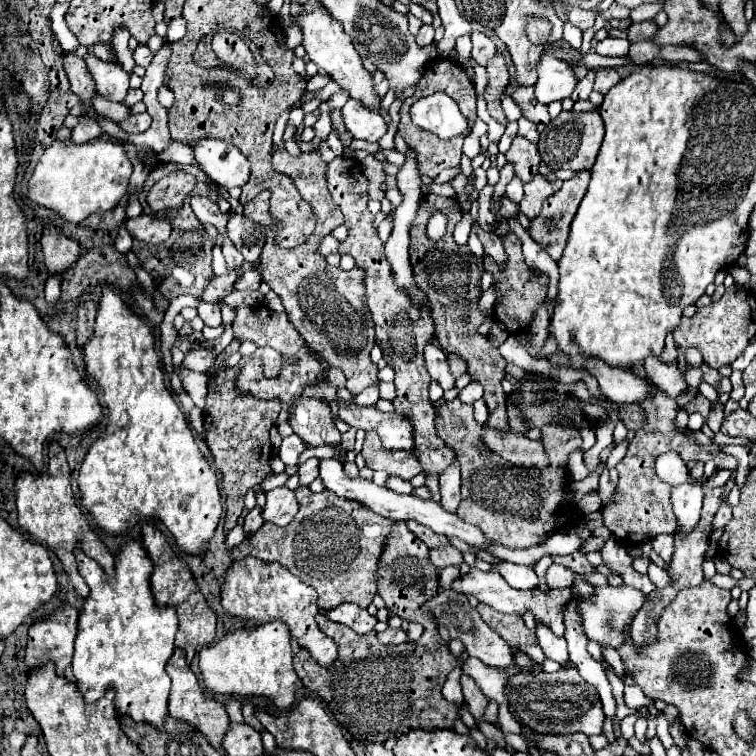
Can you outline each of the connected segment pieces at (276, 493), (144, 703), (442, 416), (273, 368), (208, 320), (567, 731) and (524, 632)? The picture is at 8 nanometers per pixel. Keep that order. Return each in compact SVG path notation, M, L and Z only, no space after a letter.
M279 487L267 493L267 505L263 509L265 521L285 527L293 521L297 511L299 511L299 501L295 499L295 491L287 487Z
M135 539L121 549L115 557L115 575L107 575L101 565L89 559L81 549L75 551L75 559L89 585L89 595L77 621L77 639L71 663L79 691L87 703L95 703L95 699L113 687L121 715L129 713L133 721L147 721L163 727L171 687L165 663L175 649L177 611L169 605L157 607L155 603L149 583L153 561L145 551L143 541Z
M459 399L447 401L437 409L437 429L441 439L455 451L461 463L461 503L457 517L473 523L491 541L499 541L509 549L525 549L543 545L559 527L561 515L571 515L575 509L563 505L563 495L569 489L567 461L571 451L581 449L581 435L577 429L545 425L541 427L541 443L545 447L549 465L545 469L527 469L513 465L505 467L499 455L481 447L481 427L473 419L473 405Z
M257 349L255 357L263 359L265 375L267 377L279 377L279 373L281 373L281 361L283 361L283 355L279 351L275 351L275 349Z
M199 303L197 311L199 311L199 317L203 319L205 325L209 325L209 327L219 327L221 325L221 309L217 305L213 305L213 303Z
M575 667L571 669L559 669L555 673L525 673L517 671L507 679L505 685L505 697L509 703L509 711L513 717L541 733L541 735L573 735L573 733L585 733L589 735L601 735L605 715L601 709L599 693L593 685L589 685Z
M477 605L477 611L479 615L483 617L483 621L495 631L499 633L509 645L513 645L515 649L519 645L535 645L537 643L537 637L533 635L533 631L529 631L521 619L521 615L517 613L499 613L499 611L493 611L493 607L485 607L485 605Z

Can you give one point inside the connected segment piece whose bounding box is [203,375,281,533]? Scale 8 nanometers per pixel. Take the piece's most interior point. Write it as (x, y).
(232, 423)

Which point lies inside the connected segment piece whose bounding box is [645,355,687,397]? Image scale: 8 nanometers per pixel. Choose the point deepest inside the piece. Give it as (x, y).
(668, 374)

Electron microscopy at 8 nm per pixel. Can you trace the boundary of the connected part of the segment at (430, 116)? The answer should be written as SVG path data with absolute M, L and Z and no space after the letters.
M435 93L419 99L411 107L411 119L417 127L437 135L439 139L471 135L467 117L459 111L457 101L445 93Z

